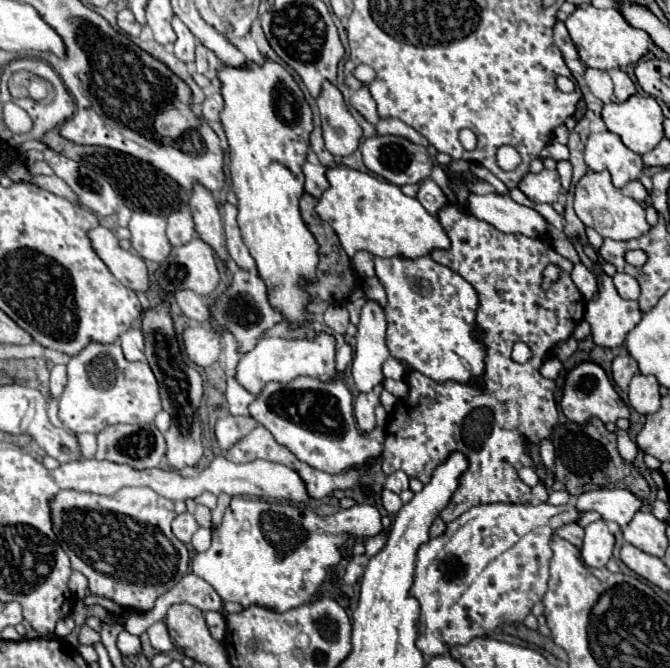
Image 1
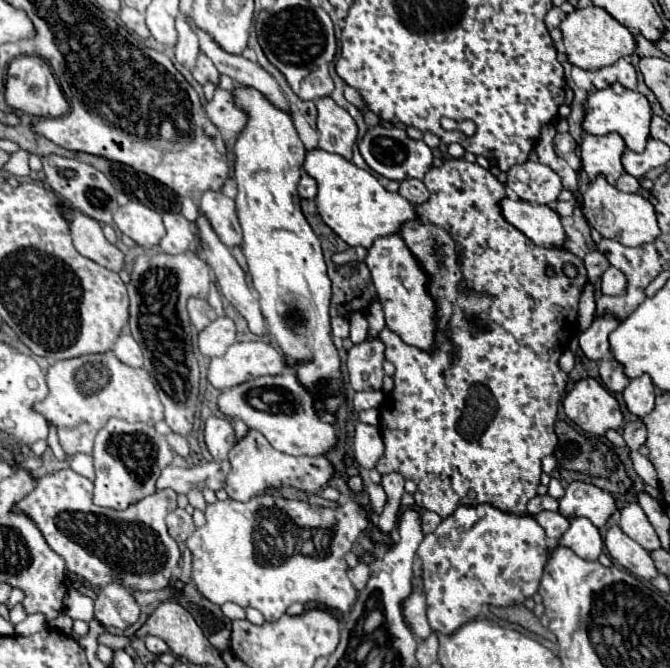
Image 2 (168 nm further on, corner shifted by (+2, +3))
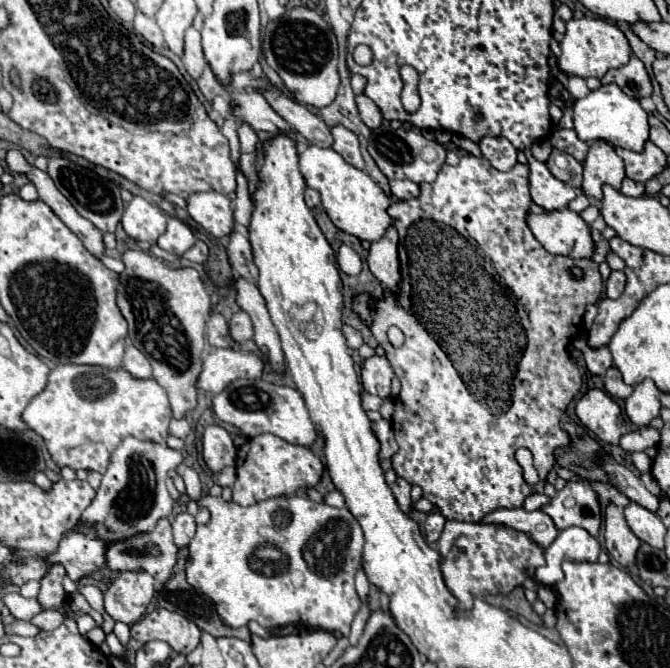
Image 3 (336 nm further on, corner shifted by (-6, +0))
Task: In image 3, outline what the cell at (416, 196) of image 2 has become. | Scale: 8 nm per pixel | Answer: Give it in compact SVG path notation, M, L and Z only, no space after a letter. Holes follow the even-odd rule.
M390 180L390 190L394 196L398 196L402 200L410 200L410 198L420 196L420 186L414 184L412 180Z

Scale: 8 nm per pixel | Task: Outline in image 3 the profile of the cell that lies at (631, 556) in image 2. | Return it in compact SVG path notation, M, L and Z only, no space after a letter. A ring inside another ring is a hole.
M608 506L606 518L604 518L604 536L606 536L606 550L608 554L622 566L622 568L634 568L636 552L640 548L640 540L634 536L630 526L626 524L626 518L620 508Z

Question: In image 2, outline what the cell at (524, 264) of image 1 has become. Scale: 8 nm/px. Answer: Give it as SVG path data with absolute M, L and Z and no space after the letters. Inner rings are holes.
M446 159L440 167L432 167L426 173L424 185L430 191L430 199L414 207L416 219L402 223L400 237L430 279L426 289L436 303L438 319L434 345L430 351L406 345L388 327L378 335L386 347L386 359L396 367L396 373L394 389L388 395L390 411L380 411L386 451L376 469L382 475L396 471L404 479L412 479L418 485L416 505L438 513L442 519L450 517L460 505L472 507L482 503L520 515L540 485L540 461L552 455L558 443L554 423L568 381L568 373L558 367L558 359L568 339L578 331L578 299L588 281L586 267L568 249L542 249L528 237L522 237L504 219L500 209L500 201L506 197L506 183L498 181L496 175L478 163ZM444 231L460 243L454 245L454 261L458 261L460 273L454 273L450 255L434 255L434 245L446 245L446 251L450 251ZM564 263L574 263L578 277L568 279L562 273ZM548 267L552 267L554 275L546 275Z

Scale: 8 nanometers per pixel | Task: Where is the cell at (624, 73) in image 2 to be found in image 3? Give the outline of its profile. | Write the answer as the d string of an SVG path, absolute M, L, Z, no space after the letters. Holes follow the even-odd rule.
M632 56L626 66L606 72L606 76L602 78L602 84L612 84L612 82L616 82L626 94L630 94L638 100L652 94L652 84L650 84L648 72L636 56Z

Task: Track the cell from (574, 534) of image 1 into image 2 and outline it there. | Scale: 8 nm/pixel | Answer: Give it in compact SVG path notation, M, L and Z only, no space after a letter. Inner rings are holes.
M540 511L536 515L532 515L536 519L536 523L544 529L546 537L548 539L558 539L562 537L562 533L566 531L566 525L570 525L566 521L566 517L562 517L560 513L554 513L554 511Z

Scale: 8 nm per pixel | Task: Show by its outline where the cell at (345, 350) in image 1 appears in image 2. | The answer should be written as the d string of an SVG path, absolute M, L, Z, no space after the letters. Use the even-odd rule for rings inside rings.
M294 373L256 377L236 387L224 389L218 397L218 409L230 419L242 419L248 429L260 431L274 449L290 455L318 457L336 445L334 425L322 423L314 411L314 397L302 389Z

